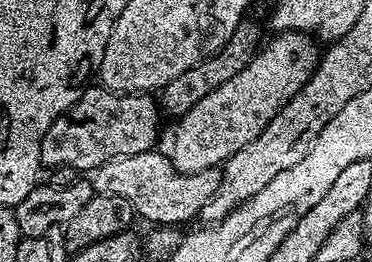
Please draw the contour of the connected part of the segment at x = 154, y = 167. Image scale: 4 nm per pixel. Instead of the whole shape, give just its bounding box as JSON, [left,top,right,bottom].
[92,148,221,228]

